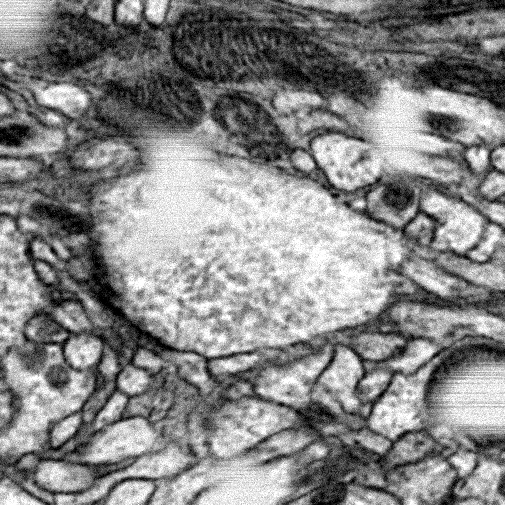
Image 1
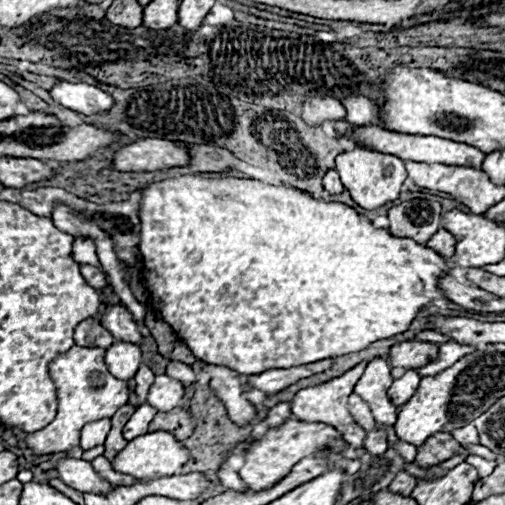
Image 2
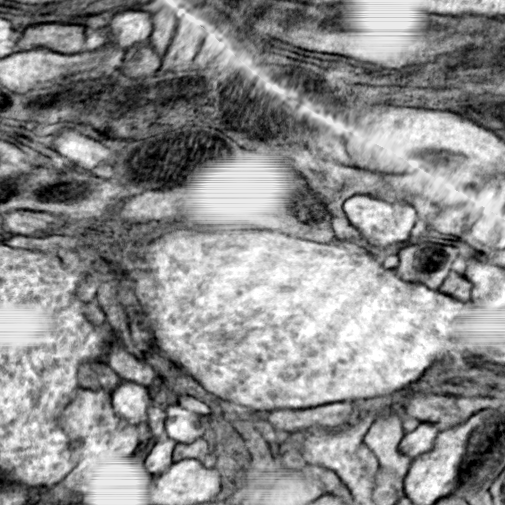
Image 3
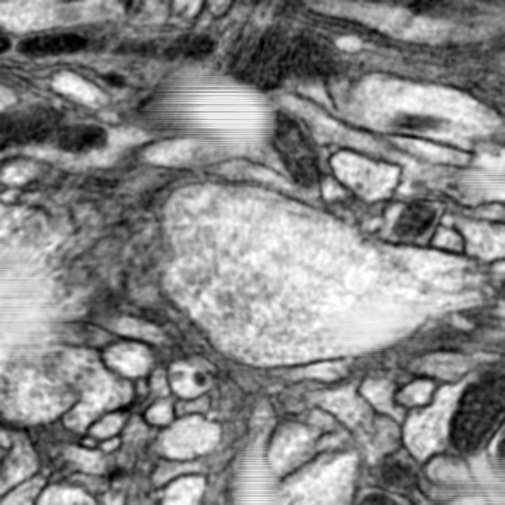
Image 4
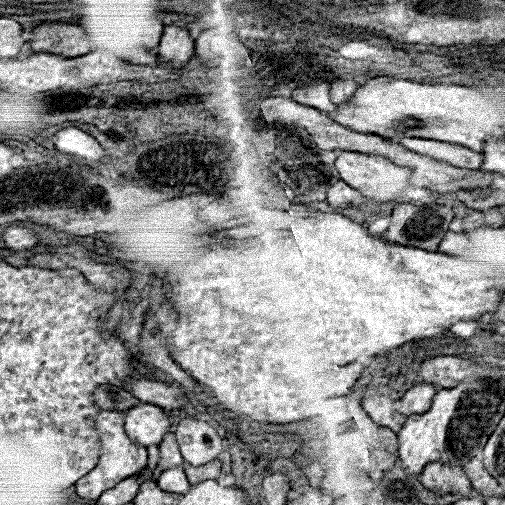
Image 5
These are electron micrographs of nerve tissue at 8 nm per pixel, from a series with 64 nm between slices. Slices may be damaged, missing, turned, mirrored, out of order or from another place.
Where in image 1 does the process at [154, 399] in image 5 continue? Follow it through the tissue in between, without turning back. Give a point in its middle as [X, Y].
[69, 315]

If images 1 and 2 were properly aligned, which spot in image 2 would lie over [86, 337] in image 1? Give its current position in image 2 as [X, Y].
[127, 343]

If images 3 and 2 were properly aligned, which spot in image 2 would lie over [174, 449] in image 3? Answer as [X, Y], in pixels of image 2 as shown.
[152, 419]

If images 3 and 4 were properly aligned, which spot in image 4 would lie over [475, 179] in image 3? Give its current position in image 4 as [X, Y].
[474, 147]

